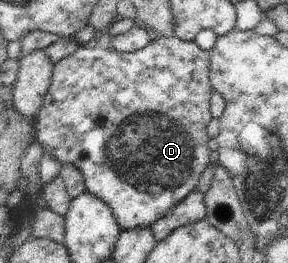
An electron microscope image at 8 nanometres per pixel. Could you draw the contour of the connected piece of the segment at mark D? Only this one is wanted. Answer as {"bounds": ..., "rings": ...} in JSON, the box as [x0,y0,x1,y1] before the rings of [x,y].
{"bounds":[33,35,215,230],"rings":[[[175,35],[150,40],[147,46],[132,53],[122,53],[115,49],[77,47],[75,52],[63,57],[52,70],[49,90],[43,99],[39,114],[35,118],[33,140],[41,144],[43,154],[52,156],[61,166],[71,165],[82,172],[85,192],[100,198],[112,210],[121,230],[153,226],[174,209],[179,202],[196,190],[200,176],[206,171],[213,159],[207,145],[207,124],[214,116],[210,111],[210,98],[215,92],[210,81],[210,52],[202,50],[195,41],[184,41]]]}

